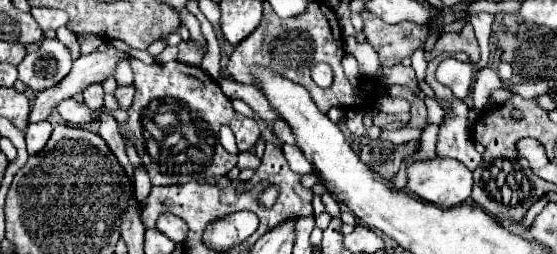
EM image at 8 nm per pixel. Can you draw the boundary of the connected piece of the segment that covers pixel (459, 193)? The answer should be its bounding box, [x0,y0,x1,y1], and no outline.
[407,157,473,207]

